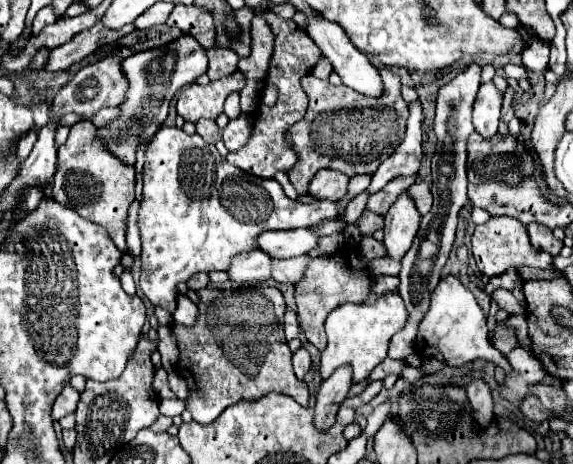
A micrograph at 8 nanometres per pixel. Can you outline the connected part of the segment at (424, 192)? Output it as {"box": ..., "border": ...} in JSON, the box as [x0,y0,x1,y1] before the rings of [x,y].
{"box":[407,182,433,216],"border":[[[417,182],[407,192],[411,192],[411,198],[415,198],[415,204],[417,204],[417,210],[421,212],[421,216],[425,216],[431,210],[431,200],[433,200],[429,184],[427,182]]]}

